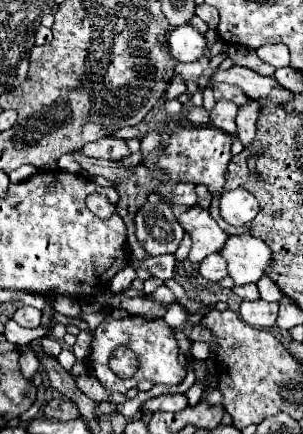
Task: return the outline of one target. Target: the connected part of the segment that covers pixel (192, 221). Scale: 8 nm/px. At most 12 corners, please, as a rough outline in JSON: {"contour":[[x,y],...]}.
{"contour":[[190,207],[178,223],[192,237],[190,263],[224,247],[228,235],[206,209]]}

